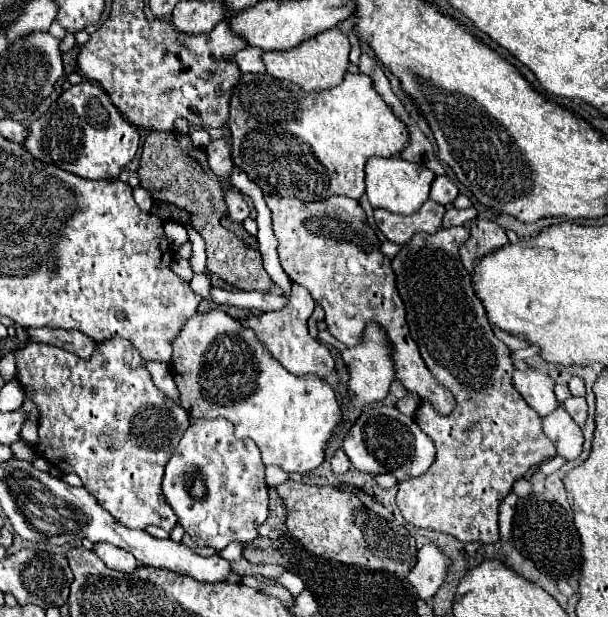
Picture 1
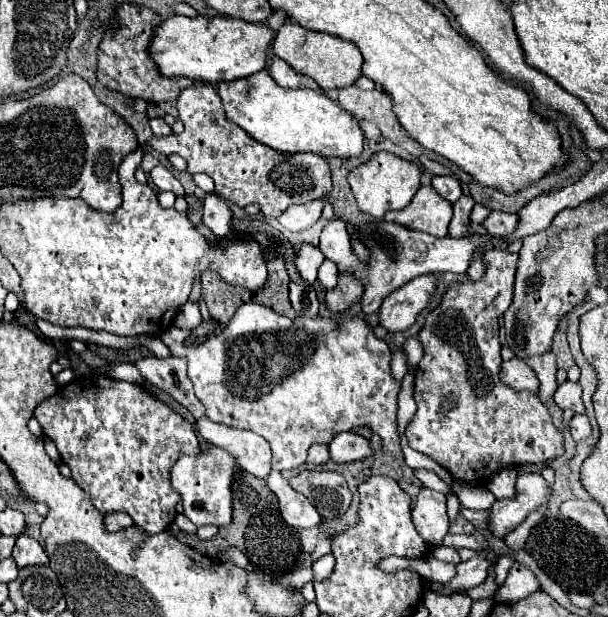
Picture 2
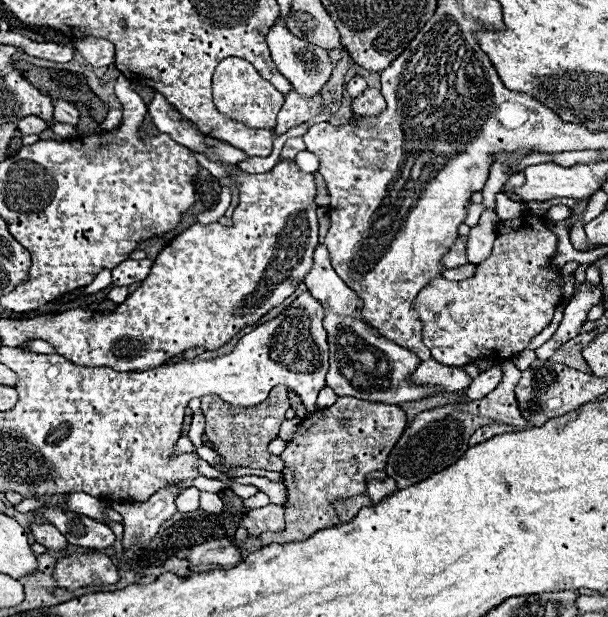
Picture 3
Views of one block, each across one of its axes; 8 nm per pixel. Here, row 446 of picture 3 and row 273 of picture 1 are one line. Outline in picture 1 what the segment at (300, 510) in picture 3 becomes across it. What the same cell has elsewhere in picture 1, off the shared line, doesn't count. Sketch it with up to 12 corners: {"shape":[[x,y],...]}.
{"shape":[[268,194],[282,268],[352,348],[368,322],[394,378],[438,414],[452,392],[410,342],[362,206]]}

